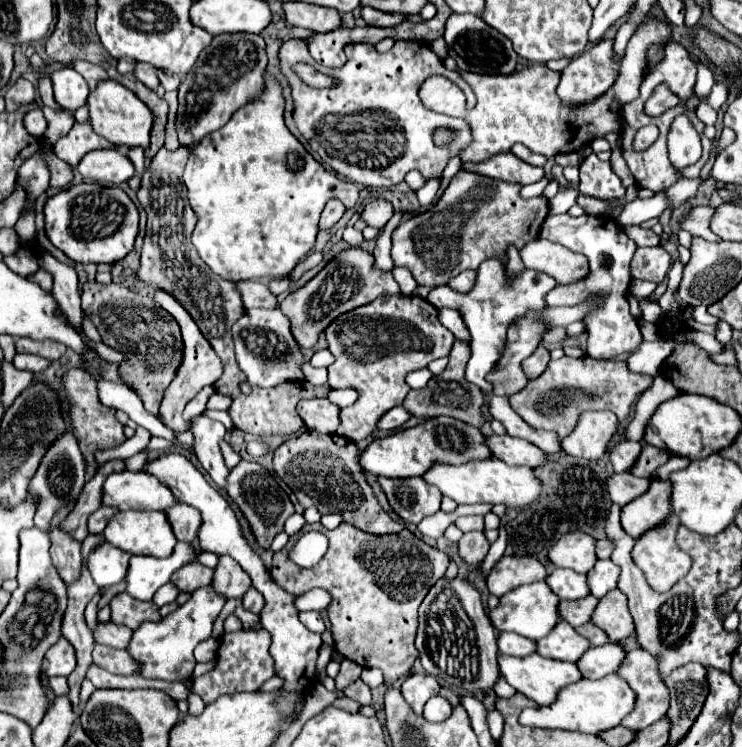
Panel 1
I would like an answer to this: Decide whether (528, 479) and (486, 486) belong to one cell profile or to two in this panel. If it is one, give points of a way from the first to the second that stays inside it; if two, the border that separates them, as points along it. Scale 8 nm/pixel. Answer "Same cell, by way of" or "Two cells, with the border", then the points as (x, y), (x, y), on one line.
Same cell, by way of (488, 477)

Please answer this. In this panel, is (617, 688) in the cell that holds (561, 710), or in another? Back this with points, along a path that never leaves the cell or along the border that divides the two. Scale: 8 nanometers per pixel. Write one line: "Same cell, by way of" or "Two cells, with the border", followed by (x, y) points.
Same cell, by way of (590, 699)

